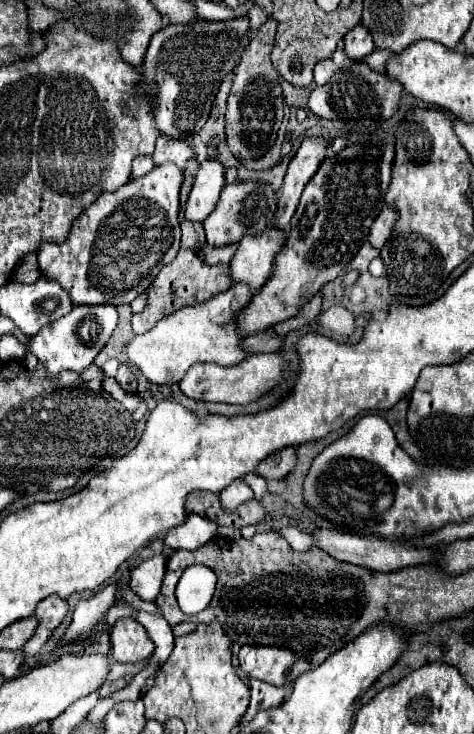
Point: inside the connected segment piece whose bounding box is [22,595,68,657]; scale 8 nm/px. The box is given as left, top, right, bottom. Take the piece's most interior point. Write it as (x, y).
(50, 612)

